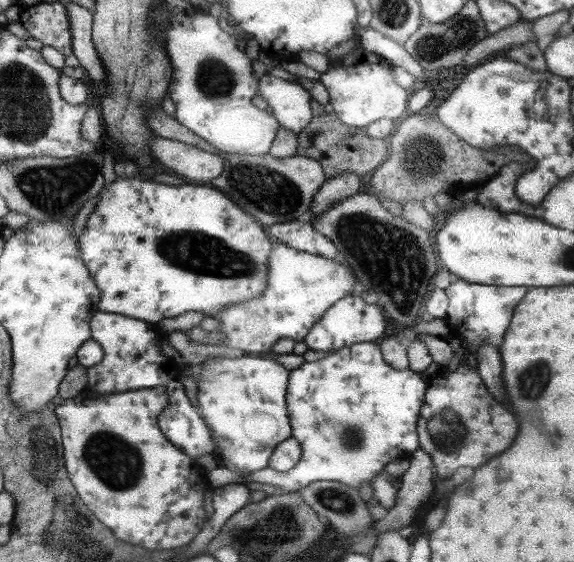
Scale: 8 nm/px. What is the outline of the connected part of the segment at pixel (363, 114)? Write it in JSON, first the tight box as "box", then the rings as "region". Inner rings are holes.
{"box":[321,45,411,129],"region":[[[358,45],[353,51],[331,62],[321,80],[330,93],[330,103],[335,114],[354,128],[364,129],[372,122],[384,118],[394,122],[400,121],[400,116],[406,112],[406,106],[409,106],[411,92],[406,92],[394,82],[392,64]]]}

